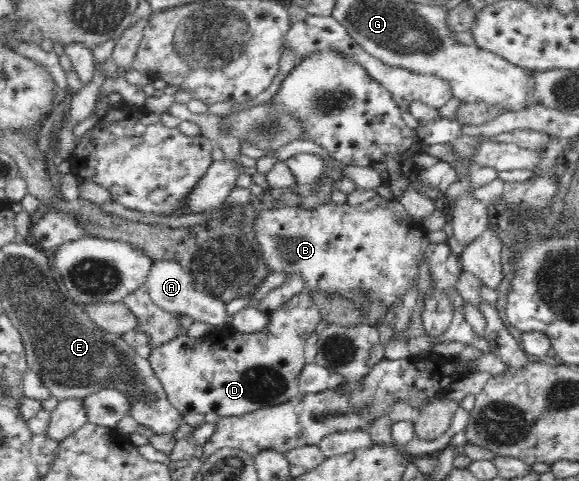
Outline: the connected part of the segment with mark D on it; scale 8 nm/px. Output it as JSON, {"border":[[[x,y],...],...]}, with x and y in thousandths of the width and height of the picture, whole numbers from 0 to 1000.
{"border":[[[516,605],[503,617],[503,624],[485,632],[485,638],[482,638],[478,647],[472,647],[472,651],[466,653],[465,676],[461,676],[458,684],[447,688],[447,692],[413,690],[402,680],[390,680],[383,686],[366,688],[344,705],[325,701],[323,694],[313,696],[295,709],[288,709],[288,713],[282,713],[282,717],[275,717],[275,721],[259,726],[254,744],[259,751],[264,771],[271,778],[275,794],[282,800],[283,813],[288,817],[299,846],[304,846],[314,863],[337,857],[358,861],[368,854],[385,869],[416,865],[427,859],[437,859],[437,854],[444,854],[444,850],[458,850],[461,846],[485,842],[485,838],[496,838],[496,834],[520,819],[515,798],[522,767],[528,761],[527,738],[523,736],[527,713],[532,701],[537,701],[541,692],[546,692],[544,678],[553,667],[556,667],[554,642],[544,626],[541,626],[537,611],[530,605]]]}

